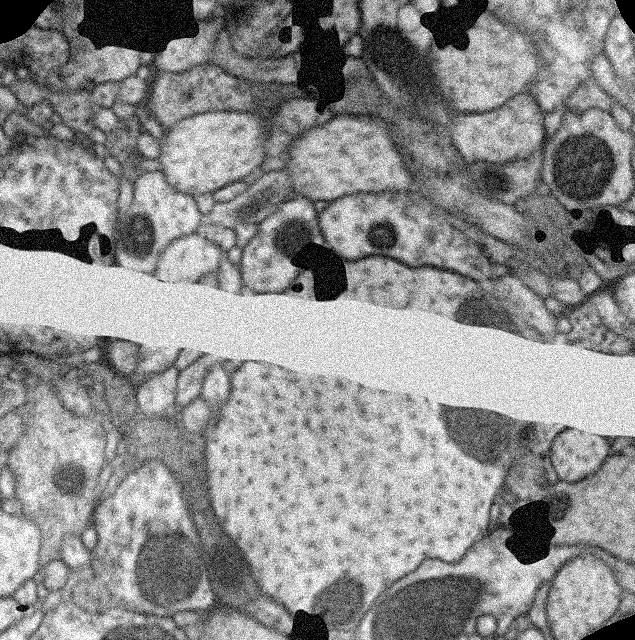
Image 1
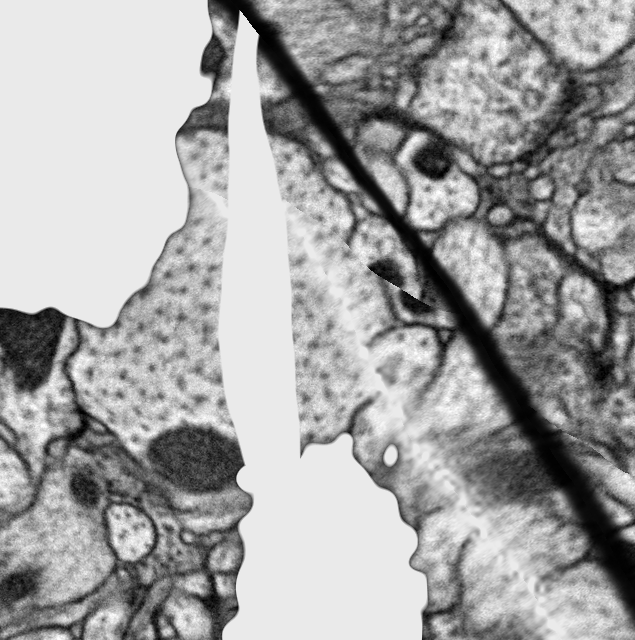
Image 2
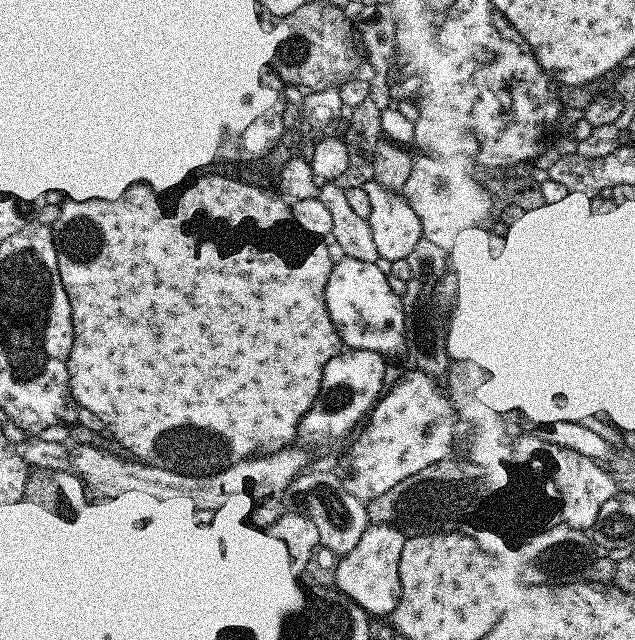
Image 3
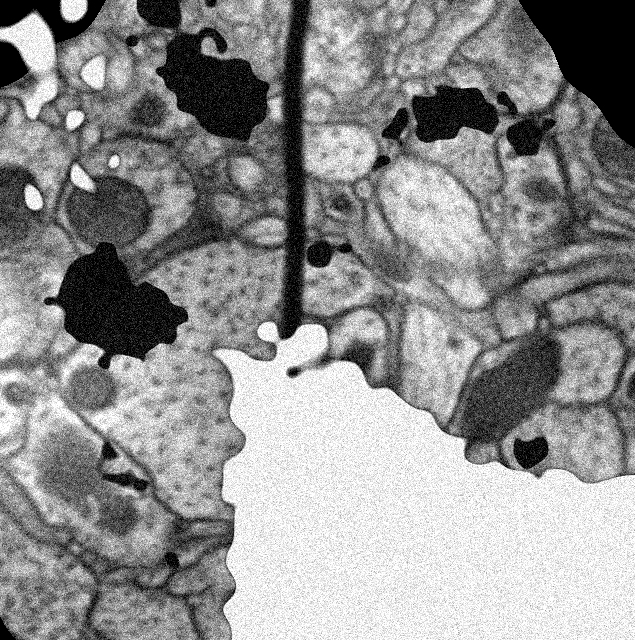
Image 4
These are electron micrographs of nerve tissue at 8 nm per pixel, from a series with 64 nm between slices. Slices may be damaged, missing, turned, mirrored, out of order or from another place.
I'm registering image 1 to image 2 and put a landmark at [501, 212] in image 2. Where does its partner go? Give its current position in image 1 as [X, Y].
[146, 147]

